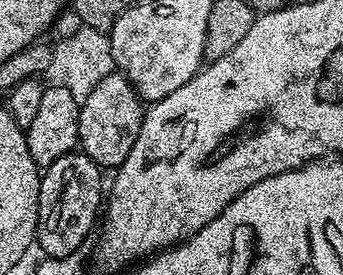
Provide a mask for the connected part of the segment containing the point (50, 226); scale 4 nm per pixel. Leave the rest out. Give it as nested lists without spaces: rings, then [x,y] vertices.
[[[74,151],[55,159],[41,173],[39,187],[39,215],[36,241],[42,245],[47,257],[66,257],[78,252],[93,229],[93,220],[103,209],[103,170],[86,153]]]

